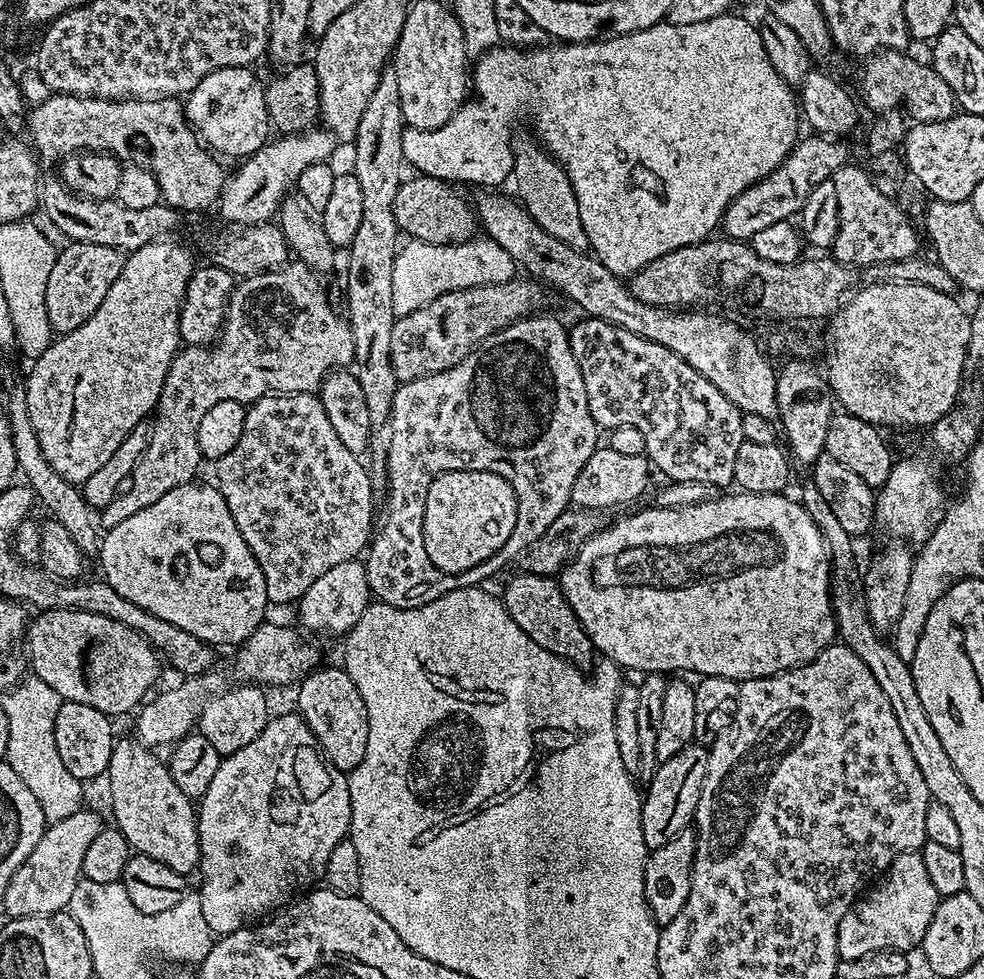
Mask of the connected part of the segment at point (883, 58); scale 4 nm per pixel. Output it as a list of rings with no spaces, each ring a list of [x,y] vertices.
[[[881,49],[863,63],[860,90],[867,106],[880,114],[904,106],[903,111],[912,116],[915,123],[944,121],[954,116],[958,105],[950,86],[929,63],[922,63],[908,54],[899,49]]]

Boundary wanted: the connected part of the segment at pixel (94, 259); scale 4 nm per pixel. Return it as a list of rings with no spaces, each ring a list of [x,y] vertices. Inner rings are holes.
[[[90,242],[65,243],[65,248],[61,247],[56,254],[54,267],[50,270],[50,278],[46,282],[46,314],[50,317],[50,326],[53,333],[63,334],[82,326],[98,306],[102,306],[102,298],[106,298],[106,290],[114,286],[114,278],[122,274],[125,253],[110,246],[94,246]]]

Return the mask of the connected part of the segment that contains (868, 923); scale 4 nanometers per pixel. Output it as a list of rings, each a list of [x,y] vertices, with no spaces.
[[[919,851],[903,852],[894,858],[894,862],[882,875],[857,899],[852,908],[842,918],[838,926],[838,954],[842,960],[857,960],[871,952],[903,952],[911,953],[911,948],[919,949],[924,943],[926,926],[930,926],[930,918],[934,918],[934,910],[940,905],[938,890],[930,883],[926,866],[922,862]]]

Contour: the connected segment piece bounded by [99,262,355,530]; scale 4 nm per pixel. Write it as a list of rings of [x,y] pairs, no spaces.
[[[287,262],[275,271],[245,276],[233,287],[228,299],[230,311],[224,321],[222,333],[228,338],[228,344],[236,348],[236,360],[180,360],[177,356],[172,359],[160,400],[154,409],[146,450],[134,466],[130,488],[116,496],[114,502],[99,509],[101,529],[107,530],[118,526],[118,522],[126,522],[126,518],[138,514],[138,510],[154,506],[154,502],[170,494],[170,490],[193,483],[197,479],[196,471],[202,465],[198,450],[198,425],[216,403],[227,400],[251,402],[261,400],[263,396],[289,392],[316,394],[329,372],[343,369],[355,361],[351,326],[343,315],[336,316],[320,280],[321,277],[306,265]]]

